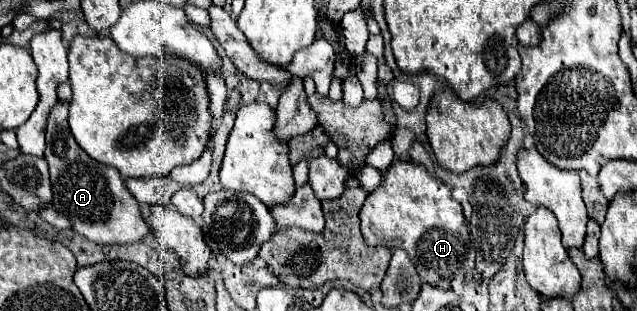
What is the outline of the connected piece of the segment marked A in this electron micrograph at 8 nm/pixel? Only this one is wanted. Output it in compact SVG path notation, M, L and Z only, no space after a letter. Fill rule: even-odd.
M57 100L47 118L47 150L45 160L51 170L51 186L55 192L53 208L73 222L73 230L97 244L131 244L143 240L151 230L141 218L139 204L125 188L119 172L93 160L73 138L67 124L69 102Z

